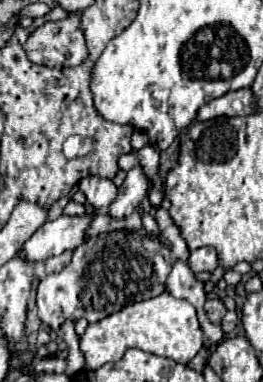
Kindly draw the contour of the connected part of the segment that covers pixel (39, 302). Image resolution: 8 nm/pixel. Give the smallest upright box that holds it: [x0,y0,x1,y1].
[36,208,190,330]

